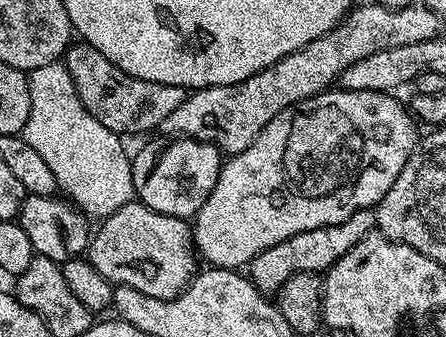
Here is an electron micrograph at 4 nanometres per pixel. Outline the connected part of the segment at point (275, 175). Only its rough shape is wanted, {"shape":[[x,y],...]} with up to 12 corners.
{"shape":[[325,90],[205,206],[270,250],[379,204],[418,148],[387,92]]}

